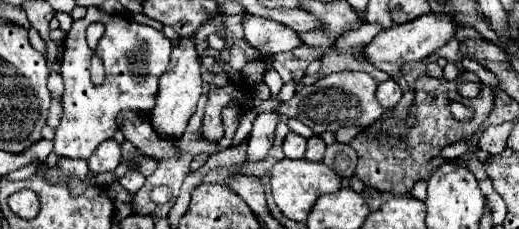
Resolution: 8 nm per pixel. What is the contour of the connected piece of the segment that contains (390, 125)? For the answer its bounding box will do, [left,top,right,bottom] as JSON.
[349,72,495,196]

